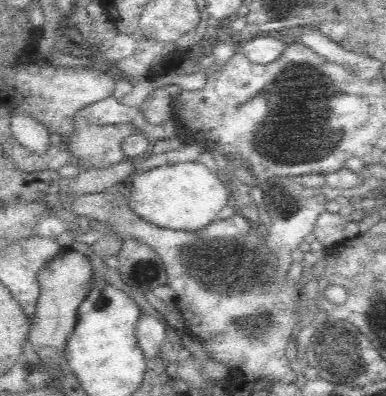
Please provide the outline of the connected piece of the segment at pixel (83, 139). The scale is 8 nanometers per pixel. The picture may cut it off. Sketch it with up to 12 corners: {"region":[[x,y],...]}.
{"region":[[80,114],[66,147],[86,169],[126,158],[128,124],[90,124]]}

